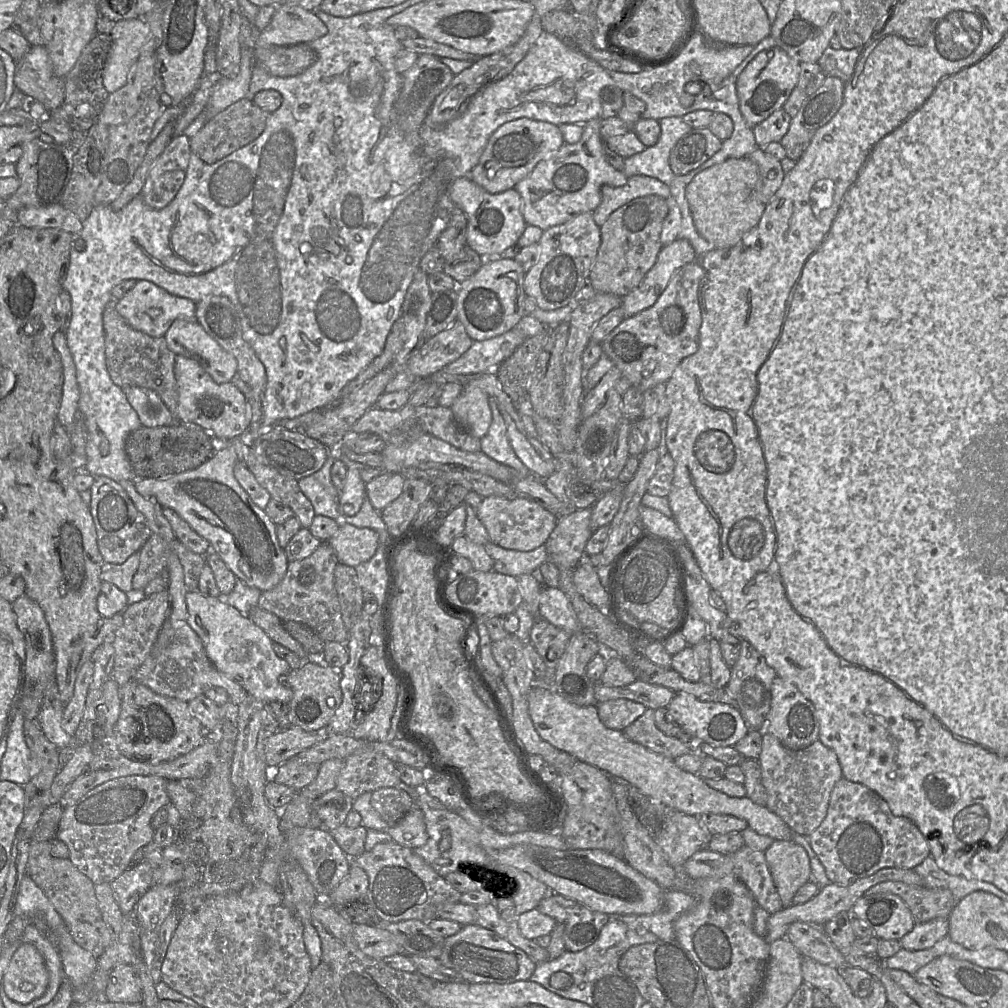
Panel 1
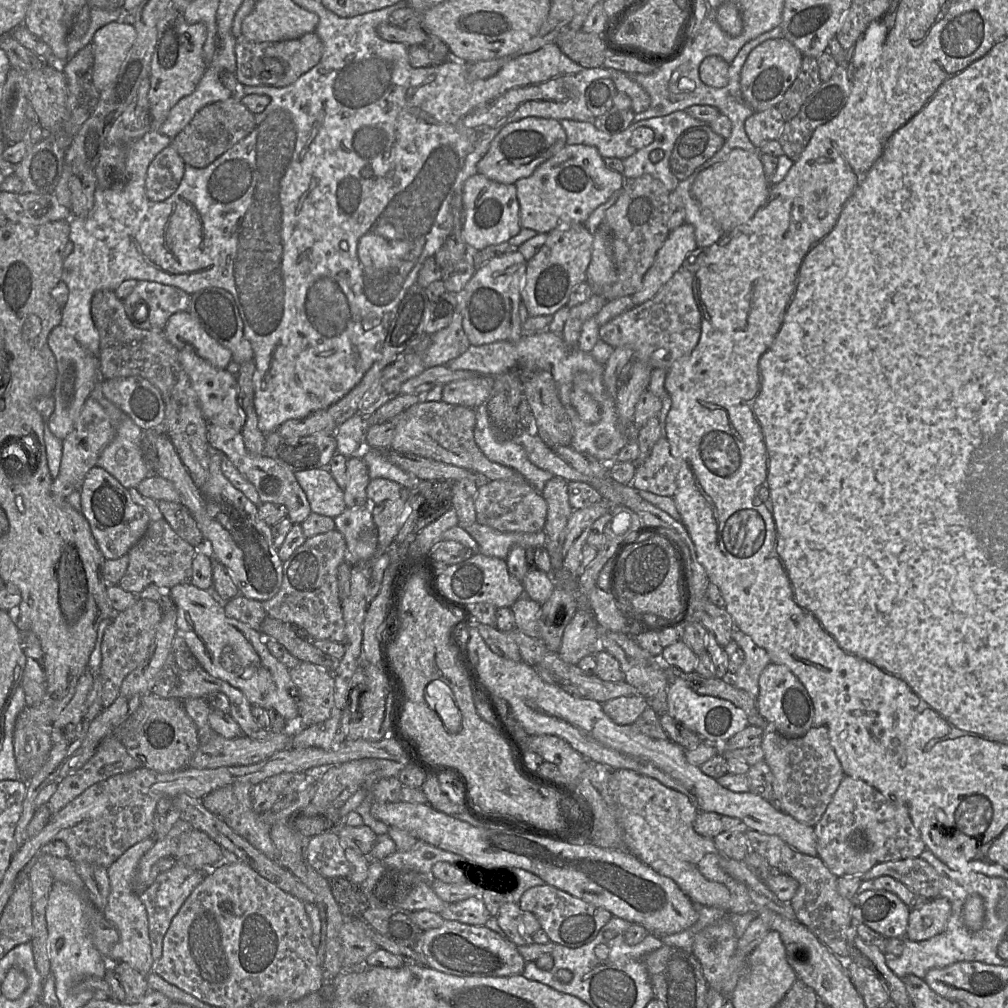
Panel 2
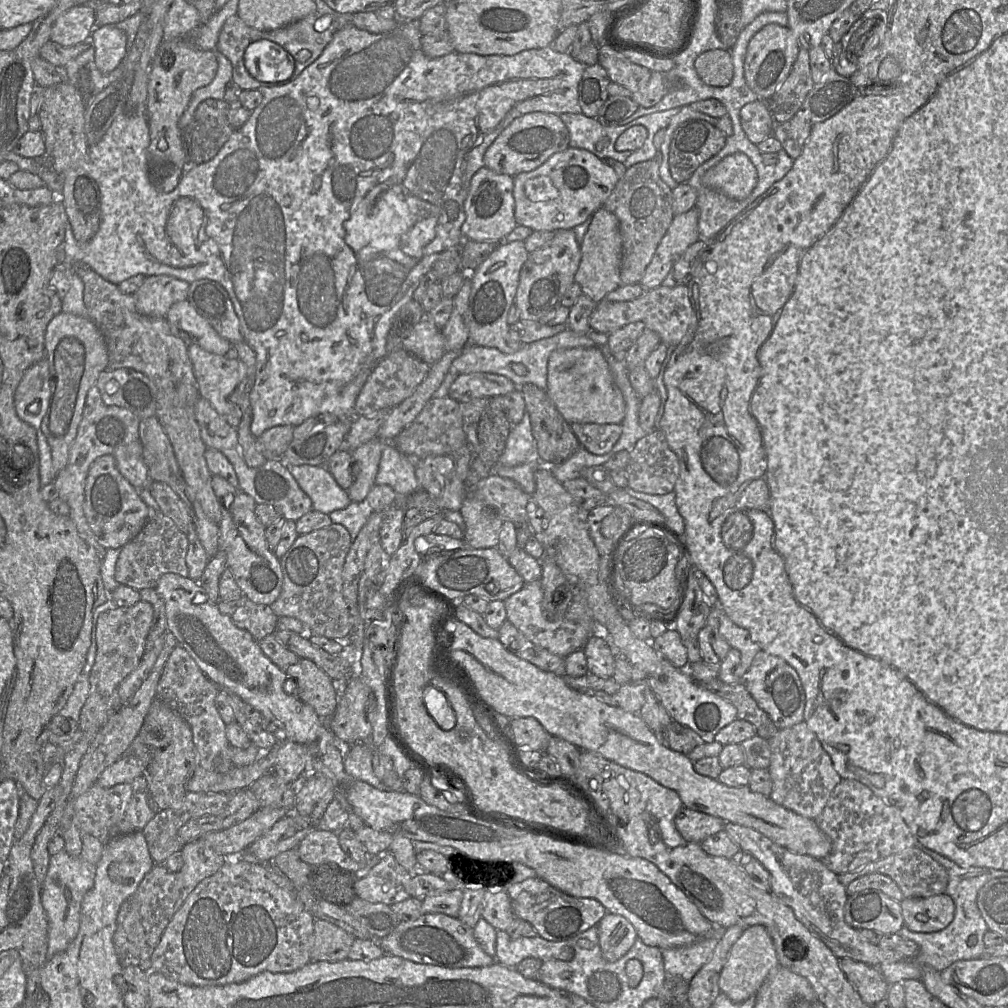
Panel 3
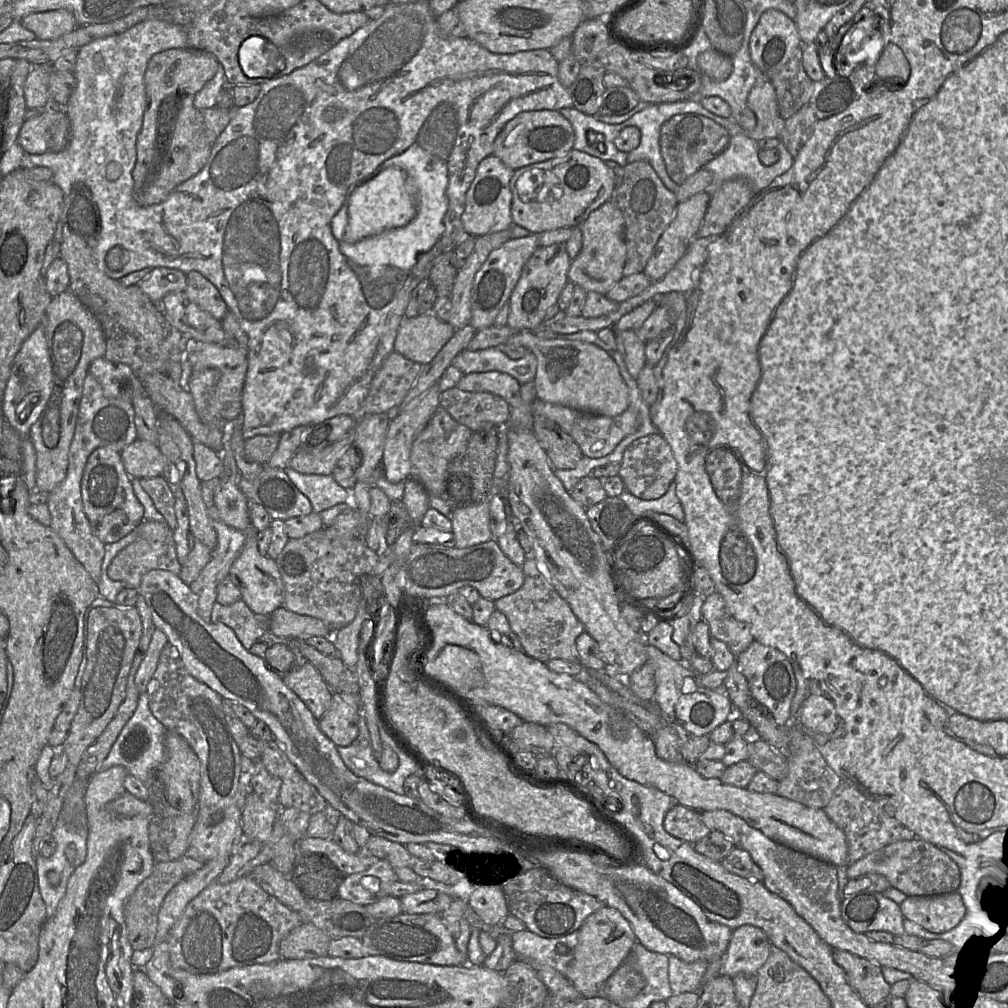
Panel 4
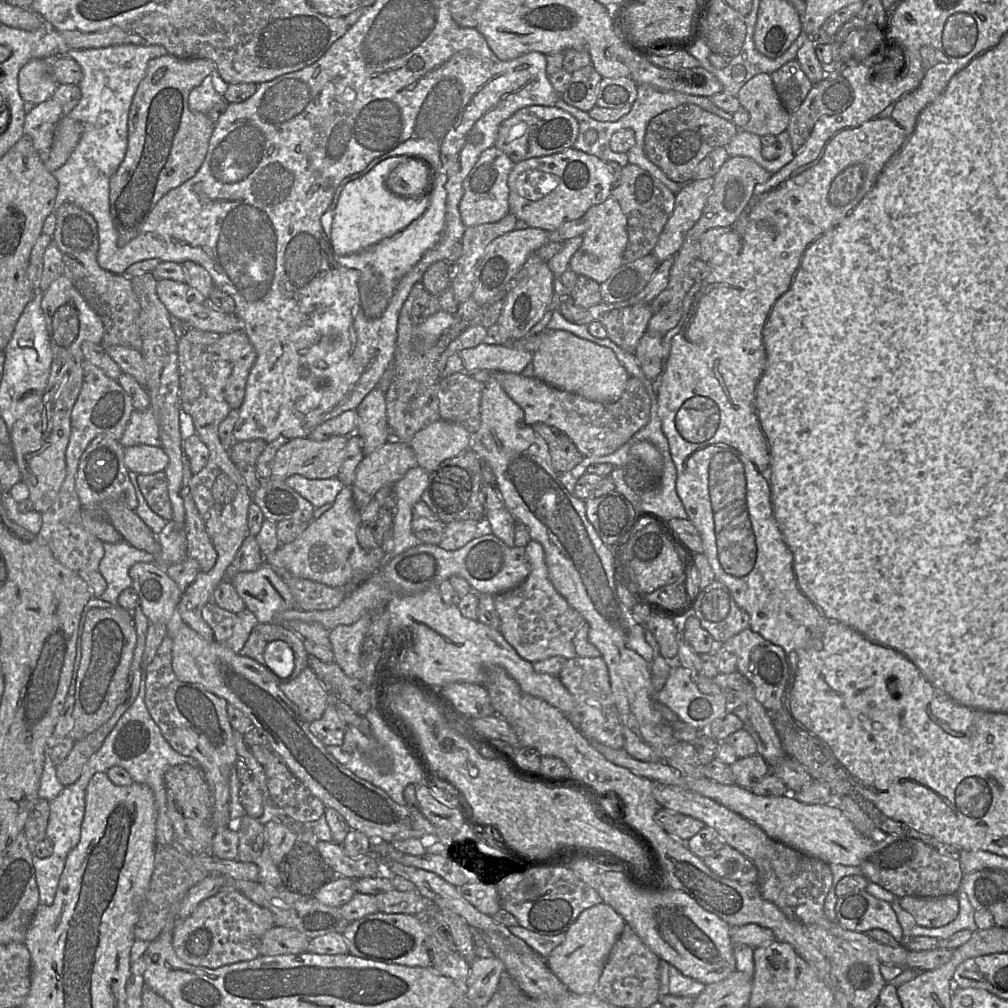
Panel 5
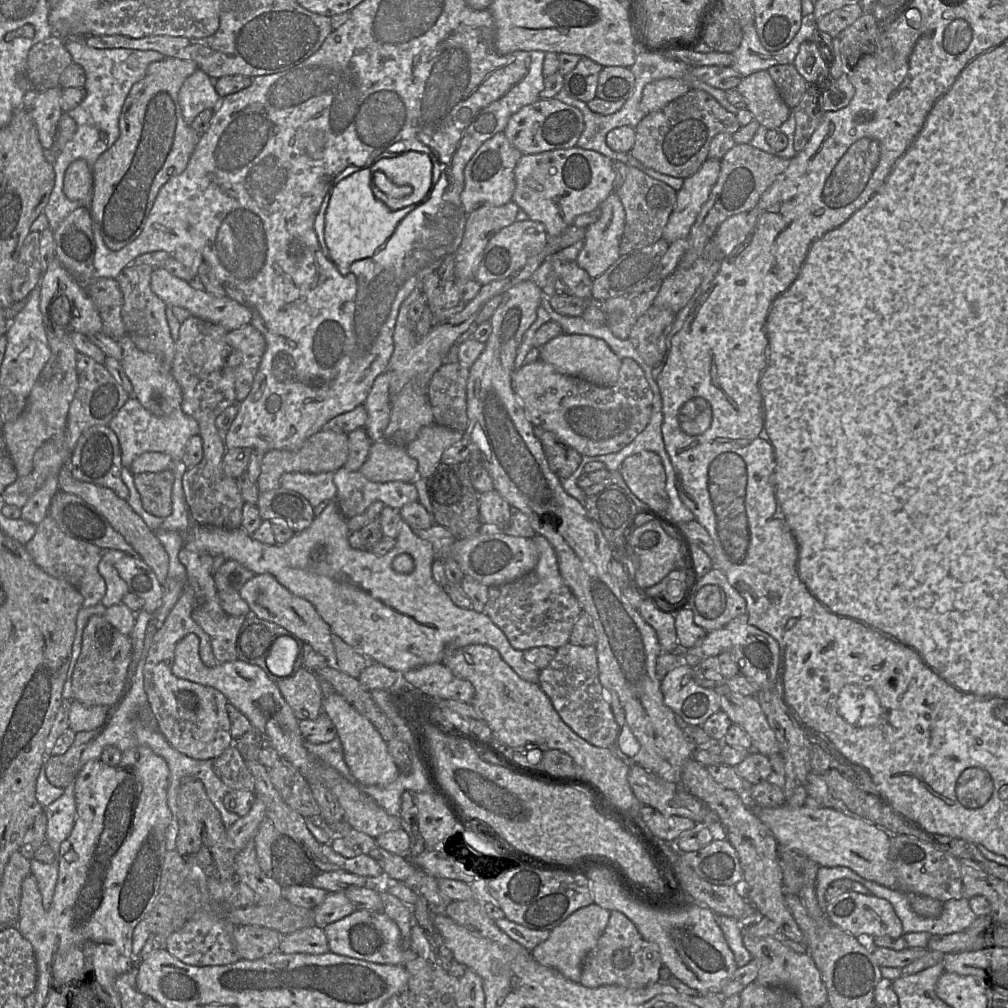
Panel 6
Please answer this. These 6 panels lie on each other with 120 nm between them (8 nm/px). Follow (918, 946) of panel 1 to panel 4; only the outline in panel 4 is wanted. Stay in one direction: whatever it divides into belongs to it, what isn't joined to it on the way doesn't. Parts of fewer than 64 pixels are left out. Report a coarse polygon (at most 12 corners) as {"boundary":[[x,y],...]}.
{"boundary":[[956,891],[907,896],[904,918],[932,933],[952,929],[962,916]]}

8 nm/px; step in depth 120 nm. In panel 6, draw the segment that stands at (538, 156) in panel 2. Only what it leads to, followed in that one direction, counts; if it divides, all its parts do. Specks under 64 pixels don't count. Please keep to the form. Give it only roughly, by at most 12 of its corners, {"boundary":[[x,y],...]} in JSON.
{"boundary":[[538,99],[504,133],[522,154],[577,146],[581,111]]}

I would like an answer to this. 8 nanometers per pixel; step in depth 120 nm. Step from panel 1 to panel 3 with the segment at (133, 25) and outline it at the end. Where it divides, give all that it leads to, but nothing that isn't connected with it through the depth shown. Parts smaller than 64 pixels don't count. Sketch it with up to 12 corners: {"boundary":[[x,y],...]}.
{"boundary":[[115,24],[95,27],[90,40],[103,73],[117,68],[129,51]]}

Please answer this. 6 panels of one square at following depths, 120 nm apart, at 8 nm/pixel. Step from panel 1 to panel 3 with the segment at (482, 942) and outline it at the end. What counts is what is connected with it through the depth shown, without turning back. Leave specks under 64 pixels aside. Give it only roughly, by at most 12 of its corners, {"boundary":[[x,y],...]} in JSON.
{"boundary":[[424,914],[378,942],[418,964],[494,963],[457,917]]}

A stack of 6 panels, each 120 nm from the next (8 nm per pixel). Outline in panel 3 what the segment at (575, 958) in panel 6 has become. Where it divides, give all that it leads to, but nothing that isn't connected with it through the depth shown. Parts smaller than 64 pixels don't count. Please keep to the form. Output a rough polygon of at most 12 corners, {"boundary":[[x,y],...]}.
{"boundary":[[606,913],[597,924],[602,956],[623,957],[638,938],[623,916]]}

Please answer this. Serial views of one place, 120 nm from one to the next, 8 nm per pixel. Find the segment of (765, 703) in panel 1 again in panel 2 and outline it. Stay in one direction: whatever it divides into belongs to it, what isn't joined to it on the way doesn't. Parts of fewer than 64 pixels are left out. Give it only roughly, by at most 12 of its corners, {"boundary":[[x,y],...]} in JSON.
{"boundary":[[734,627],[731,637],[744,661],[728,679],[756,699],[760,674],[771,662],[750,636]]}

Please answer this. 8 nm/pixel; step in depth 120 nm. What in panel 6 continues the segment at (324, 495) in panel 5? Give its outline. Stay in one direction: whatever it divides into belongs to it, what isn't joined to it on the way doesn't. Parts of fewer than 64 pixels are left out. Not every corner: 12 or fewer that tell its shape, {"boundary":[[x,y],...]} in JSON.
{"boundary":[[291,472],[280,486],[300,493],[315,508],[336,498],[332,472]]}

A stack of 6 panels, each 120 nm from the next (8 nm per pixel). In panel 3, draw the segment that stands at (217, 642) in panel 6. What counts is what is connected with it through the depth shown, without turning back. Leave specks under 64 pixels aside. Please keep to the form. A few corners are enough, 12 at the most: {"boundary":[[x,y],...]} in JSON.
{"boundary":[[245,595],[217,605],[230,617],[244,608],[247,618],[234,621],[256,641],[277,630],[279,617],[270,606]]}

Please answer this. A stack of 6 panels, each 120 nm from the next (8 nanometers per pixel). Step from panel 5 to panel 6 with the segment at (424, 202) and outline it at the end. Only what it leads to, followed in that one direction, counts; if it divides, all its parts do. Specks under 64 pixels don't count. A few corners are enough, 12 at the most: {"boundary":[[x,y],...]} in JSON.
{"boundary":[[365,167],[333,189],[324,237],[337,266],[376,254],[418,205],[375,198]]}

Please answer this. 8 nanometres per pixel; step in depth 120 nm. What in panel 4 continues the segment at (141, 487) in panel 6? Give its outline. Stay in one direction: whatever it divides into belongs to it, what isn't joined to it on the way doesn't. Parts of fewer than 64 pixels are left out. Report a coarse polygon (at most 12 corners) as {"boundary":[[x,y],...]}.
{"boundary":[[163,475],[140,478],[168,526],[177,526],[175,498]]}

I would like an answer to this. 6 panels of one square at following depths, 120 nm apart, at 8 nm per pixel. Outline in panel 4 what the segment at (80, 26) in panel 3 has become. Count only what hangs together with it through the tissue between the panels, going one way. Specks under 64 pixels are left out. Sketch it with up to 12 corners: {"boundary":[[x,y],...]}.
{"boundary":[[66,9],[31,13],[19,21],[38,40],[79,26]]}

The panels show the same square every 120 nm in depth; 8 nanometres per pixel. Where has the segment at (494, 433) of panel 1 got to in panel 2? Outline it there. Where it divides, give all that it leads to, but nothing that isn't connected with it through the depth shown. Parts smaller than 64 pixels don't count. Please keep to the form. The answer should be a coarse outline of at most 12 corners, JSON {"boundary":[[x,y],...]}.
{"boundary":[[486,404],[474,409],[474,439],[492,462],[513,468],[539,493],[554,476],[523,446],[497,441]]}

